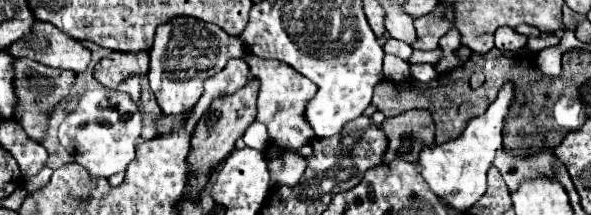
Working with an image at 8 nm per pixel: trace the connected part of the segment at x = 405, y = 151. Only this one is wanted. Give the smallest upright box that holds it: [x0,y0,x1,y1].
[381,109,435,163]

